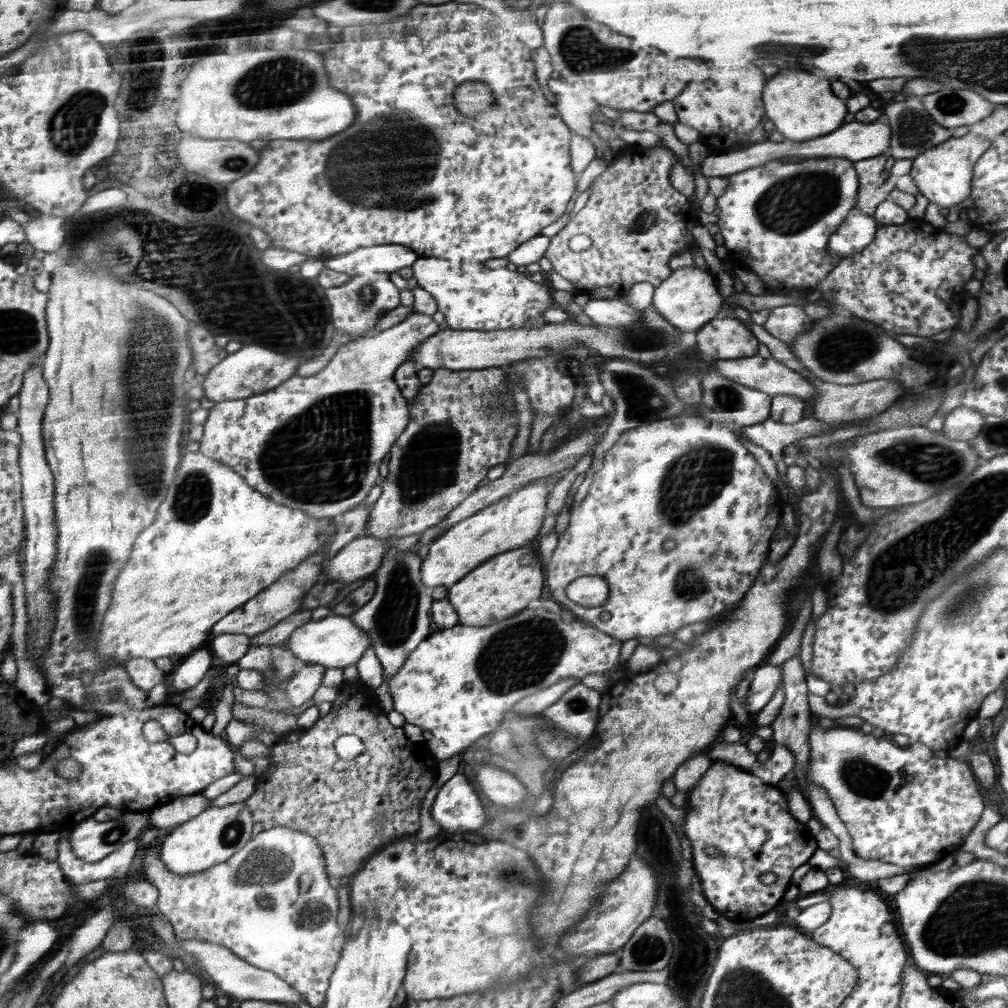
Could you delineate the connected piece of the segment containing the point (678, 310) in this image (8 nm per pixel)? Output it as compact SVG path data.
M685 266L676 269L671 276L655 288L653 295L654 308L672 326L676 326L682 332L694 332L710 324L710 320L720 312L722 308L722 296L718 294L718 288L712 280L712 276L706 269L696 266Z

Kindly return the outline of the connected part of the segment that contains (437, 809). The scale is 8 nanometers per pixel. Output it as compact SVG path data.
M452 776L440 788L431 809L432 818L442 830L453 832L476 832L486 824L482 802L468 778Z

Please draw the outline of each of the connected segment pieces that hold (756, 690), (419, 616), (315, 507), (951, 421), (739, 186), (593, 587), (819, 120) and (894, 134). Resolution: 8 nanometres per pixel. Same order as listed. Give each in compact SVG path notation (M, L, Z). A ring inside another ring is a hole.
M781 665L761 666L755 670L755 677L752 679L750 690L742 703L747 712L758 713L770 702L772 694L781 688L783 684L783 670Z
M389 548L383 556L382 564L376 570L376 590L374 596L363 604L351 619L368 636L371 649L380 660L383 668L383 683L376 688L377 696L380 697L382 710L390 713L394 709L393 696L389 686L384 680L389 680L405 665L408 655L430 633L430 604L432 590L428 589L421 579L422 553Z
M413 311L402 322L382 332L342 345L328 366L310 378L296 374L268 392L218 402L209 409L203 424L199 451L232 467L243 475L248 485L268 498L276 498L276 502L284 502L284 506L308 510L308 514L318 518L344 515L368 496L378 478L382 458L410 424L410 406L402 388L395 382L396 369L407 365L413 350L440 331L440 324L432 316Z
M956 407L945 416L943 429L948 438L956 440L972 440L982 428L984 416L973 408Z
M816 157L800 162L776 159L727 179L725 192L717 198L717 224L724 237L723 245L737 265L754 272L764 281L766 293L790 295L795 290L812 291L830 276L831 270L844 257L828 253L828 240L856 206L859 176L855 161L840 157Z
M584 576L568 585L568 598L584 607L600 607L609 595L609 586L600 576Z
M782 70L774 78L766 80L766 88L762 90L765 114L774 123L775 130L788 139L807 141L834 132L846 118L846 104L832 94L830 86L830 80L816 74Z
M921 96L907 97L904 101L893 101L885 106L888 108L883 112L891 128L889 152L895 159L915 159L920 153L942 145L952 137L952 129L940 126L932 118Z

